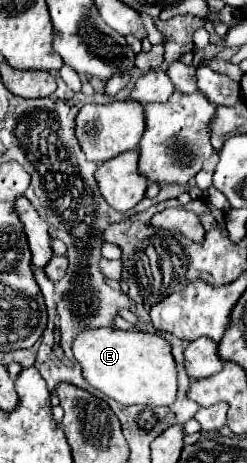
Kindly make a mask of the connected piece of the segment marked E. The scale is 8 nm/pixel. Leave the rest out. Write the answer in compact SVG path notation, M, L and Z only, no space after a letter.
M96 328L76 336L72 352L80 362L88 384L120 404L172 406L176 400L176 362L170 342L166 342L162 336L124 332L116 328Z

